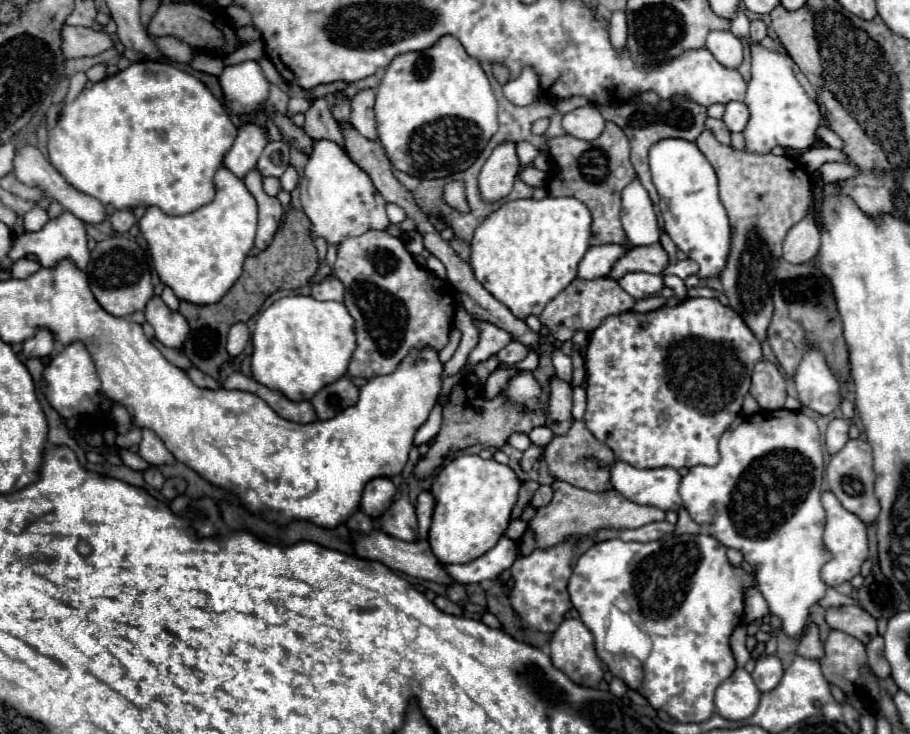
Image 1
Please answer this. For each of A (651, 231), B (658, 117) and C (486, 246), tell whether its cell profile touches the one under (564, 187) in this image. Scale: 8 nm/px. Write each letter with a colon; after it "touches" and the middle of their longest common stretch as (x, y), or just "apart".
A: touches (620, 213)
B: touches (628, 143)
C: touches (585, 206)

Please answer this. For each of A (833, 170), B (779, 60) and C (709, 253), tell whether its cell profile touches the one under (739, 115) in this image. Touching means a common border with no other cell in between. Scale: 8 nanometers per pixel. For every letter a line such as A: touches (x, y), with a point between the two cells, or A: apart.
A: apart
B: touches (749, 115)
C: apart

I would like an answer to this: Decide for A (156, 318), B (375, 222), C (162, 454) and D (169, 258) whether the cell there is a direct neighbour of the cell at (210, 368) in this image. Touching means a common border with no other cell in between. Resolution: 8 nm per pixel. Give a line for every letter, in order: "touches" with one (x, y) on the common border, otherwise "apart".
A: touches (188, 325)
B: touches (309, 224)
C: apart
D: touches (225, 293)

